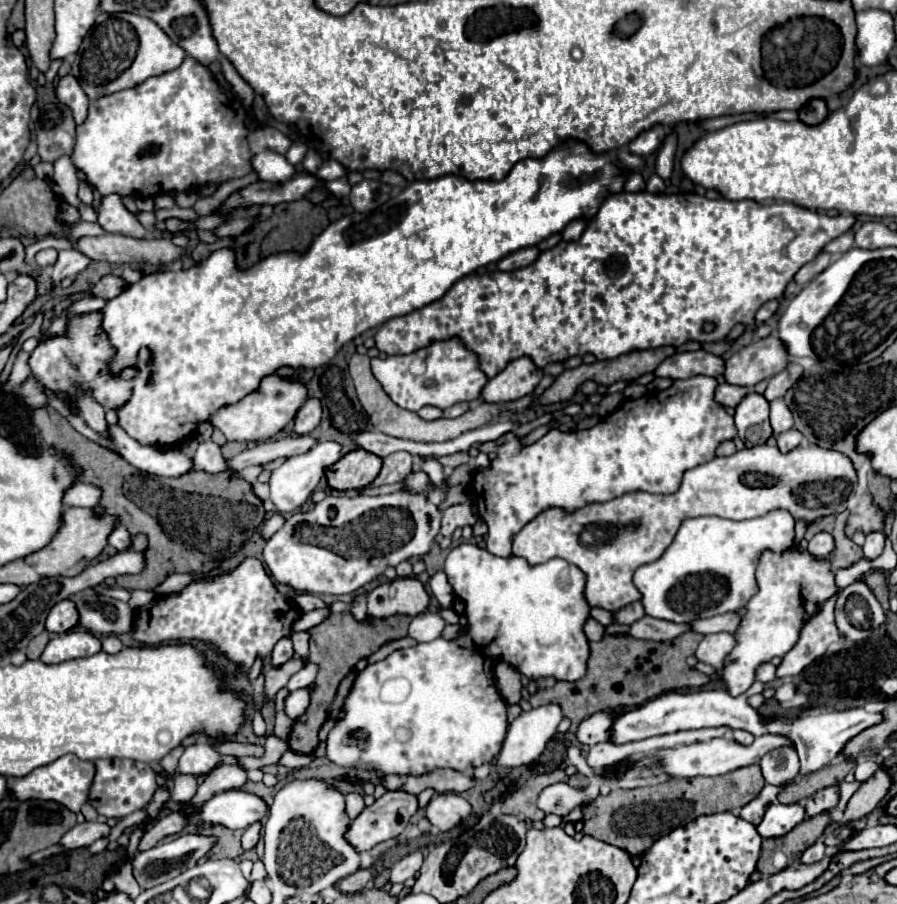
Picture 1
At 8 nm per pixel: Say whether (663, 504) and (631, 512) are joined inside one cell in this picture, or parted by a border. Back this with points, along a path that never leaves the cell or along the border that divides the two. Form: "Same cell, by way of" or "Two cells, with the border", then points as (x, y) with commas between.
Same cell, by way of (647, 511)

